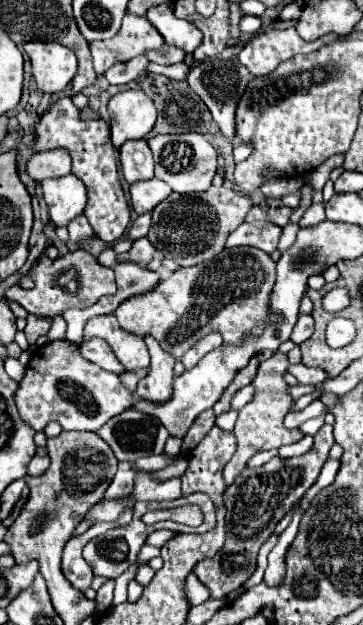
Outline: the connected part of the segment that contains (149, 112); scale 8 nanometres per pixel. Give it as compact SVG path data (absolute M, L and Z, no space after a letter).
M140 89L110 97L108 113L114 147L120 147L128 139L142 139L156 123L156 107Z

